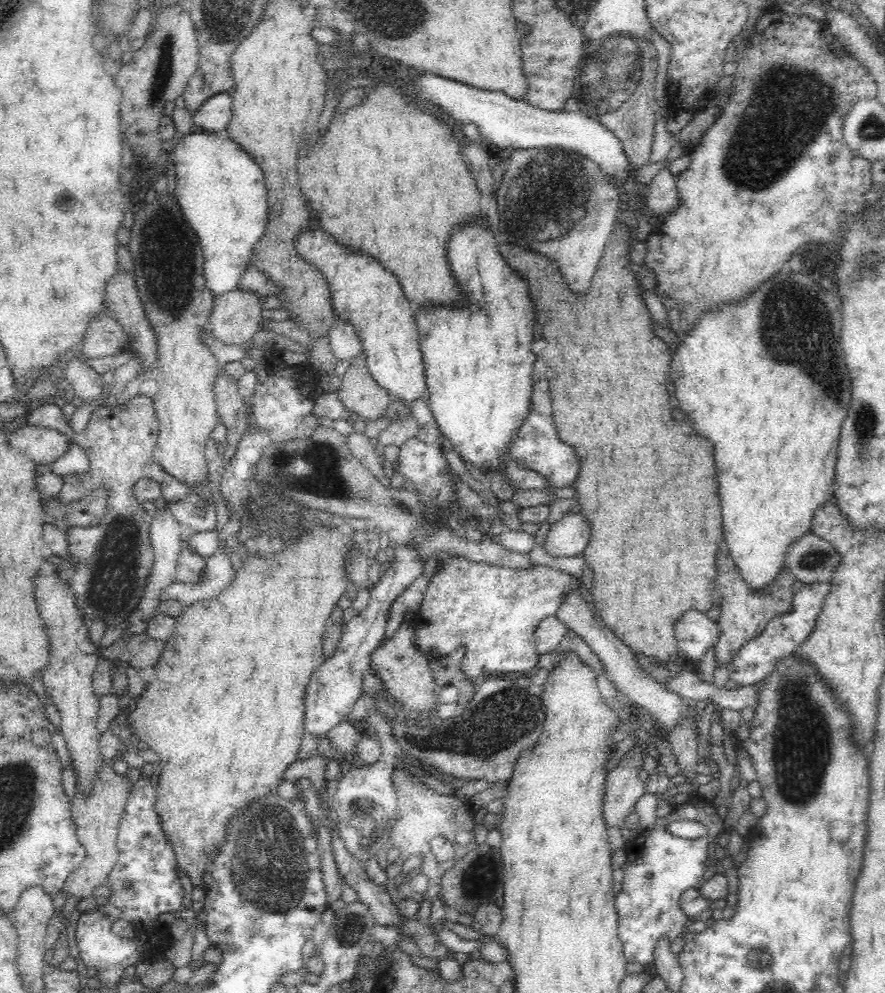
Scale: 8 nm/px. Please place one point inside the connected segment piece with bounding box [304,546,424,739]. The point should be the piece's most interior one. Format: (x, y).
(332, 691)

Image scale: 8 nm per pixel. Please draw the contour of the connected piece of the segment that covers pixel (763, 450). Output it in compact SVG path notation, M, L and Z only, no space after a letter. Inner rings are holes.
M778 272L770 282L762 284L754 294L749 294L737 305L724 305L719 311L708 311L697 320L693 329L681 340L674 350L670 365L674 392L680 402L680 410L694 422L694 432L704 434L712 443L716 464L718 495L722 504L723 547L734 561L738 574L744 579L746 586L755 592L768 588L768 584L786 569L786 553L789 548L804 536L812 533L814 513L833 499L831 485L835 480L835 465L838 455L838 438L850 410L852 383L849 370L844 364L841 345L842 311L841 299L832 292L824 292L811 276L798 272Z

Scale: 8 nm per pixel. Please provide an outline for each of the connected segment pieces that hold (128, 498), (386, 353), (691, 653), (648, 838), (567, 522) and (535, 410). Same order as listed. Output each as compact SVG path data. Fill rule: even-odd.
M139 394L123 407L98 406L92 411L87 427L81 433L74 433L69 422L62 419L60 407L56 403L41 404L26 416L26 424L54 429L66 435L83 448L88 456L90 462L87 472L63 478L62 492L58 496L62 502L78 502L98 488L107 491L107 509L99 524L90 527L72 526L66 531L66 555L70 555L70 558L56 555L48 558L48 562L55 566L54 572L60 583L70 587L76 607L88 625L101 620L106 628L118 627L139 609L144 598L147 578L154 562L150 537L154 518L134 497L134 488L140 479L158 482L161 497L168 503L182 502L191 491L189 486L163 472L154 461L153 452L159 435L155 414L153 399Z
M307 229L296 240L295 250L298 255L307 263L312 264L318 269L318 274L326 281L328 291L330 291L330 302L334 316L340 319L342 323L348 323L354 327L360 345L362 345L362 355L368 367L370 377L378 383L378 387L386 393L394 394L399 401L403 402L405 407L411 408L411 404L425 395L427 391L424 365L422 364L422 353L420 353L418 325L416 317L408 299L402 295L402 287L390 272L386 272L376 260L370 256L357 254L356 251L350 251L346 247L339 245L334 237L330 237L324 229Z
M696 610L686 611L673 627L678 648L685 660L702 660L720 638L717 622Z
M699 796L687 798L682 806L665 816L657 818L656 824L645 835L632 839L627 846L628 860L623 864L622 888L616 895L614 906L618 915L618 937L627 963L638 963L645 969L654 966L654 950L662 937L673 943L691 932L690 917L681 909L683 892L700 888L705 882L704 872L709 866L708 844L722 830L723 818L716 807ZM678 820L694 820L703 824L707 833L696 839L684 839L670 834L664 826Z
M565 513L552 524L543 540L543 547L550 556L576 556L584 552L590 536L590 526L582 513Z
M546 379L533 382L531 392L531 407L525 423L518 429L517 435L509 446L509 457L524 469L532 470L542 475L548 485L560 489L572 487L578 476L578 458L574 456L574 448L562 443L558 439L554 419L552 419L552 405L550 390Z

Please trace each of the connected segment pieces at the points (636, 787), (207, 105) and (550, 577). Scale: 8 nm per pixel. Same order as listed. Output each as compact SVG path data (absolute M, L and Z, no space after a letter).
M636 745L606 774L602 798L602 819L606 829L623 827L624 818L633 812L636 801L645 793L645 783L638 778L643 749Z
M220 92L206 99L194 112L194 123L212 133L223 134L232 117L230 92Z
M441 556L440 568L430 579L422 607L411 618L412 625L414 625L412 643L428 660L450 656L458 647L466 646L460 671L466 675L464 679L473 682L476 682L479 676L488 678L497 672L521 672L528 675L533 673L538 666L535 628L546 617L554 616L563 602L563 597L576 590L578 590L576 580L560 570L554 570L545 565L512 570L472 562L464 557Z

